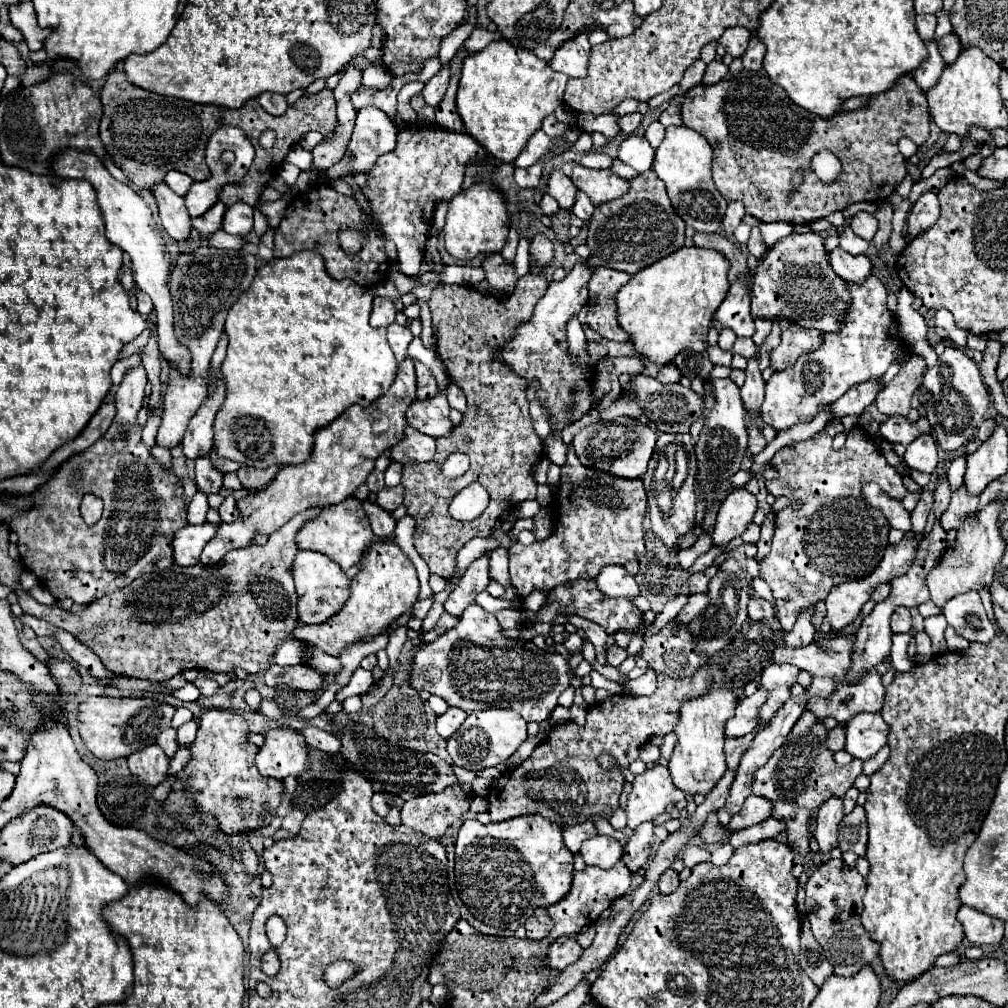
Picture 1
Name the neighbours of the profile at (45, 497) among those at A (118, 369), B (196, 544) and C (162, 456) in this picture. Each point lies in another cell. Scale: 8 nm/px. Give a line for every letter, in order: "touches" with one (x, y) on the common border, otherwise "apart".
A: touches (127, 370)
B: touches (173, 540)
C: touches (158, 462)

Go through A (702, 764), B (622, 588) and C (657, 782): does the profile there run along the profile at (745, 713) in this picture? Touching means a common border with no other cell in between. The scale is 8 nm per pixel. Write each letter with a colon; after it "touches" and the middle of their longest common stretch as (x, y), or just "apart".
A: touches (730, 717)
B: apart
C: apart

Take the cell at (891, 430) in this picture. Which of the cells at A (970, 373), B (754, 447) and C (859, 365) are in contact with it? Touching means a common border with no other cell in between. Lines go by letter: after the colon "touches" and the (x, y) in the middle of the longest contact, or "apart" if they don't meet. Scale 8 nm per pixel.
A: touches (928, 422)
B: apart
C: apart

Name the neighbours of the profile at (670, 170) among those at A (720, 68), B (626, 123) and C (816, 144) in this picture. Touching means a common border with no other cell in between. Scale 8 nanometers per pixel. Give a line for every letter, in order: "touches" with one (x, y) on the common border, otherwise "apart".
A: apart
B: apart
C: touches (711, 160)

